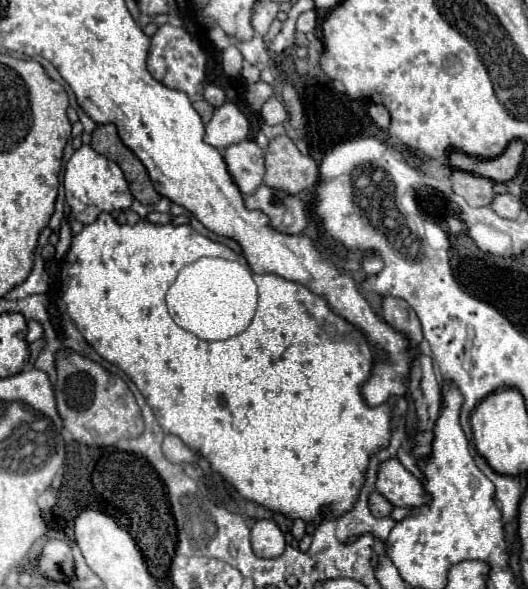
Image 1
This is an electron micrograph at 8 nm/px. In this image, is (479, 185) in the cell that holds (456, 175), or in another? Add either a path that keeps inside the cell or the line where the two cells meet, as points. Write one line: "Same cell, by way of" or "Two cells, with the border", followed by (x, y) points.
Same cell, by way of (468, 181)

